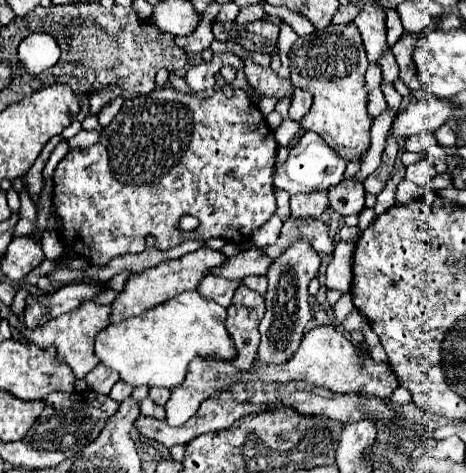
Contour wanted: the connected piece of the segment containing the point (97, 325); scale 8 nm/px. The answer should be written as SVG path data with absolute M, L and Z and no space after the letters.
M87 301L85 305L81 305L81 309L75 309L73 313L65 313L59 315L57 319L49 321L45 327L37 327L37 329L23 329L23 335L27 341L39 345L39 347L57 347L57 357L61 361L65 361L77 379L83 379L93 367L97 367L101 361L95 357L93 345L95 345L95 337L101 329L105 329L109 325L109 317L111 317L111 305L97 305L95 301Z

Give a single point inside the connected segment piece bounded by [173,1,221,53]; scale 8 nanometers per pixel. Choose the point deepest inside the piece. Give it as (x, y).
(201, 39)

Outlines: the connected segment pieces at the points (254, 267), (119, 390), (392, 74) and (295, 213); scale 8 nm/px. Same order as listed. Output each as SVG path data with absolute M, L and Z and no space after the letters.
M245 249L229 261L221 269L213 269L211 275L227 277L227 279L245 279L247 275L267 275L267 269L273 265L273 259L265 255L261 249Z
M119 381L113 389L111 389L111 397L115 399L115 401L123 401L125 397L129 397L133 393L133 387L131 385L127 385L127 383L123 383L123 381Z
M387 49L383 55L381 55L381 73L383 73L383 79L387 83L393 83L397 77L399 77L399 69L397 69L397 63L395 63L395 57L393 57L393 51Z
M299 193L291 197L291 217L307 219L307 217L321 217L327 209L329 201L325 201L327 193Z

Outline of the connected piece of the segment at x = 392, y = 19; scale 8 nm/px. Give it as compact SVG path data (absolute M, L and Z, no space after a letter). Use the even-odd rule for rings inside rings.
M385 9L385 13L387 13L387 43L389 45L395 45L403 37L405 29L403 29L399 17L397 17L397 11Z

